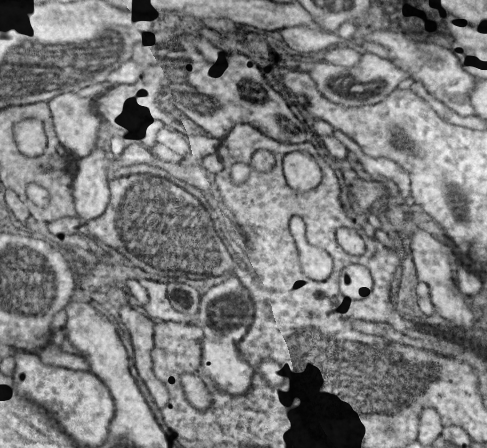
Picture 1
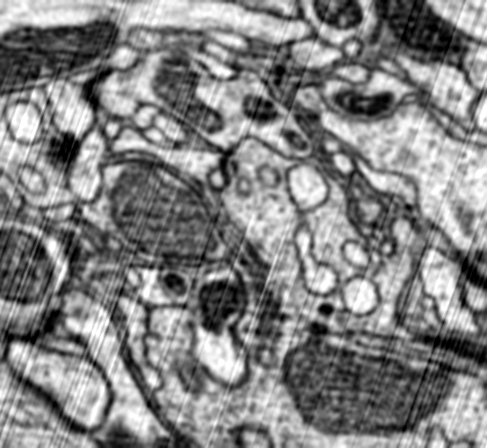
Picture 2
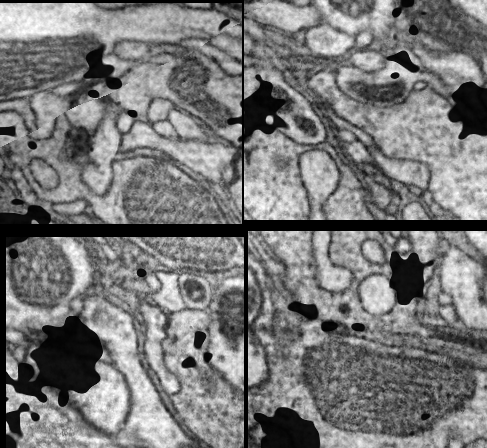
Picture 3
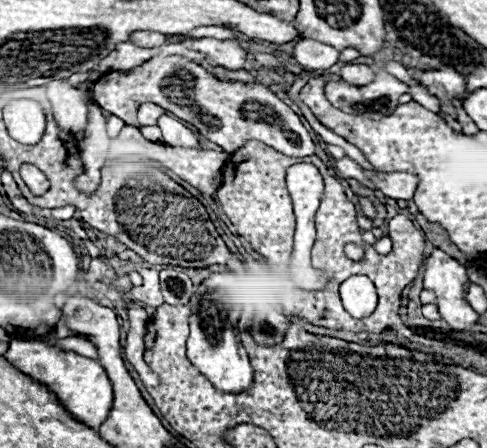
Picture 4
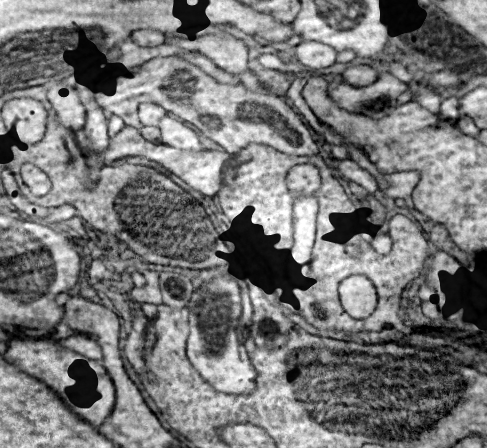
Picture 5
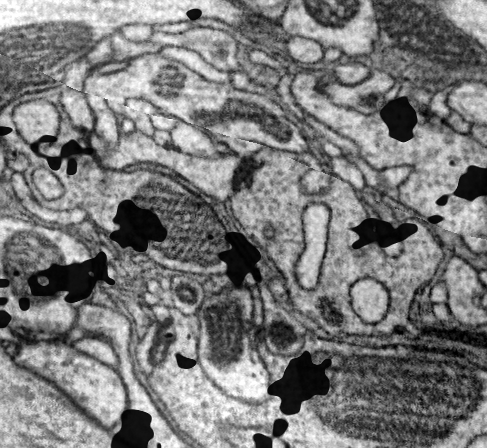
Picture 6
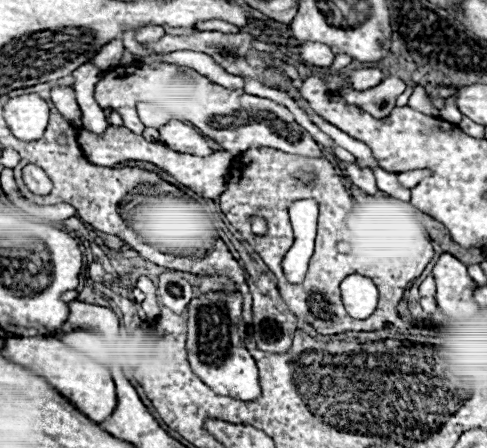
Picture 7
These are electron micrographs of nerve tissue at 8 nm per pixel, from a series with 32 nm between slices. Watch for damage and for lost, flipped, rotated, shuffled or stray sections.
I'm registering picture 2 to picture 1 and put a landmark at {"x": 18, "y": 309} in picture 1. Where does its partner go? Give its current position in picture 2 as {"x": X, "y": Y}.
{"x": 12, "y": 294}

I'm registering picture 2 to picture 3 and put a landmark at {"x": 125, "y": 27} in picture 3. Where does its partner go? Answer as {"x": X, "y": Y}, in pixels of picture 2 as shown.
{"x": 141, "y": 16}

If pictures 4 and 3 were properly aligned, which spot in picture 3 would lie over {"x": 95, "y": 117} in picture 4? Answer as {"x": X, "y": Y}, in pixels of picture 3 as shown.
{"x": 106, "y": 112}

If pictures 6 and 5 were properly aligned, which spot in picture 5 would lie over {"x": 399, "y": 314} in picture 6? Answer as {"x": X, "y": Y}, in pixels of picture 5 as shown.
{"x": 387, "y": 310}

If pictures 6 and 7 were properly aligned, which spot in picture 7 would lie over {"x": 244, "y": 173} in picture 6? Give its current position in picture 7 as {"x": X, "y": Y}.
{"x": 232, "y": 169}

